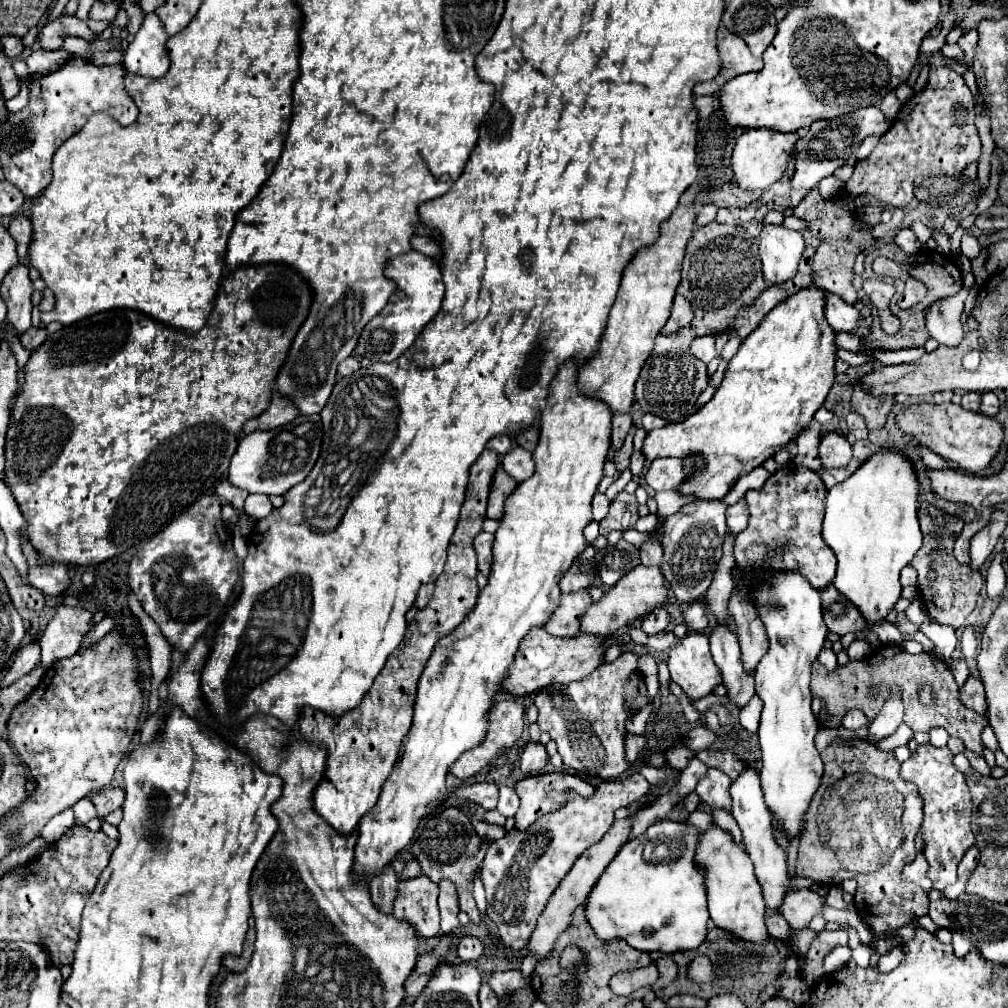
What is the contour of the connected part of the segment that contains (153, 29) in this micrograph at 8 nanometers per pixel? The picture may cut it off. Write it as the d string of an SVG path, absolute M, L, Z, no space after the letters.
M154 13L144 17L124 55L124 69L128 73L158 79L168 71L170 59L164 47L168 35L162 29L162 21Z

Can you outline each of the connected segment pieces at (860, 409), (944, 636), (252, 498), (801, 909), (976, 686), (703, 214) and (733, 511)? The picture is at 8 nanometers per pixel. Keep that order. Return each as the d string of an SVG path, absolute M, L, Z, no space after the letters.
M848 383L852 391L852 411L864 415L868 429L882 429L886 423L886 417L894 405L894 397L874 397L862 389L862 383Z
M926 621L920 625L920 631L924 635L928 635L928 639L936 645L936 655L942 661L950 661L954 649L956 649L956 631L950 625L940 625L936 621Z
M248 495L244 503L244 511L254 519L262 519L272 511L272 503L266 495Z
M802 889L786 893L786 905L782 905L782 915L792 929L804 929L808 923L822 913L826 899L816 891Z
M974 675L968 677L968 681L964 683L964 687L960 689L960 699L964 705L968 705L970 709L974 709L976 713L986 715L986 699L984 699L984 687L982 681Z
M704 205L704 207L700 207L698 213L696 213L696 225L702 227L702 225L714 221L714 217L716 217L716 207L714 207L714 205Z
M738 501L736 505L730 505L728 511L726 511L726 523L728 523L728 529L738 535L742 533L742 529L746 529L746 523L748 523L748 509L746 509L746 501Z

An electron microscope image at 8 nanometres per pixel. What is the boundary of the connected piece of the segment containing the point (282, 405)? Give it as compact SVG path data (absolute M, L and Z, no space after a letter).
M278 393L272 395L272 401L270 401L270 409L266 409L262 415L250 419L242 433L244 435L250 435L254 431L270 431L270 429L276 429L276 427L282 427L286 423L290 423L294 417L298 415L298 409L286 399L286 397L280 397Z

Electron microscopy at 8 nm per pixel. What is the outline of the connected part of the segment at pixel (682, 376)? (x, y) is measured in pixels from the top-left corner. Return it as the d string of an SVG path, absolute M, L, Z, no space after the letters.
M684 327L672 335L656 337L656 345L642 367L634 389L634 399L640 403L640 409L644 413L652 413L674 423L682 421L694 409L700 393L706 389L710 379L706 363L698 361L690 353L690 343L694 337L696 333L692 331L692 327Z

